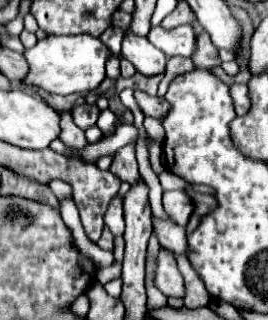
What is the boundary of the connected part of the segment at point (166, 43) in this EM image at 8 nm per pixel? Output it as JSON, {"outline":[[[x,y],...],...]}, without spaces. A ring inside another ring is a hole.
{"outline":[[[162,26],[150,28],[146,36],[156,48],[160,48],[168,58],[172,56],[190,56],[194,52],[194,32],[190,26],[178,26],[164,30]]]}

